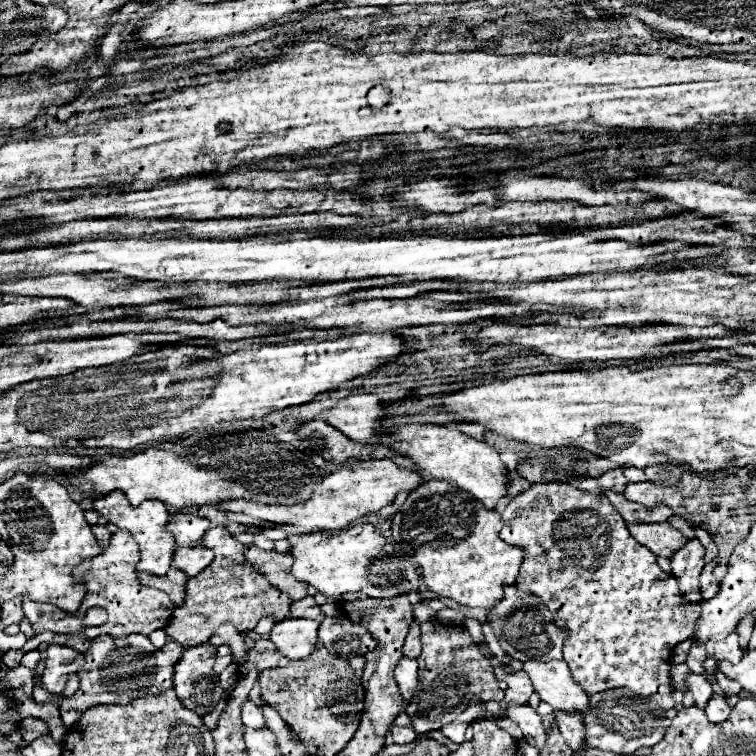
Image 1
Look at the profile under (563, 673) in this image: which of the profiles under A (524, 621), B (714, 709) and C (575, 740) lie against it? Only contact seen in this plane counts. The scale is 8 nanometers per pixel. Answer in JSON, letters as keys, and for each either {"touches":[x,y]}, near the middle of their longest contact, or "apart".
{"A":{"touches":[542,660]},"B":"apart","C":{"touches":[569,710]}}

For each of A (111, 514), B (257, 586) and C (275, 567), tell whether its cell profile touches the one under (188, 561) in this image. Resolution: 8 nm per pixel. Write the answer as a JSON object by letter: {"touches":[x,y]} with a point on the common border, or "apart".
{"A":{"touches":[172,555]},"B":{"touches":[209,564]},"C":"apart"}

